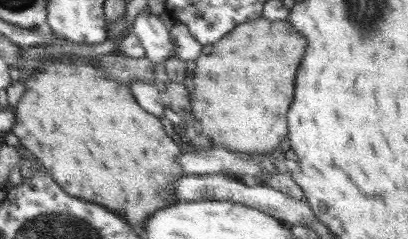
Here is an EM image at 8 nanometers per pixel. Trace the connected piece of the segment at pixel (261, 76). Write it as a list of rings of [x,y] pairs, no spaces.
[[[265,17],[239,24],[223,40],[202,47],[192,77],[195,91],[190,96],[190,108],[199,131],[212,141],[213,147],[220,146],[241,155],[269,155],[275,150],[281,137],[289,132],[285,113],[289,111],[289,105],[294,103],[295,73],[298,73],[305,59],[307,47],[309,45],[305,43],[305,37],[299,35],[289,22],[269,21]]]

